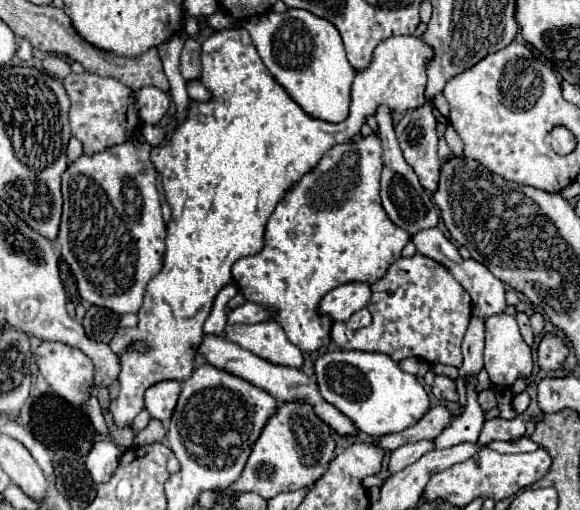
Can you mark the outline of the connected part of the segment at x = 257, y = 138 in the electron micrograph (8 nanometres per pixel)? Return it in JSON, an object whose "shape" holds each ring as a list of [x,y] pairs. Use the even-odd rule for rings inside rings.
{"shape":[[[239,27],[239,29],[221,29],[221,31],[215,31],[211,33],[205,41],[203,41],[203,51],[201,51],[201,83],[209,89],[211,93],[211,99],[201,103],[201,101],[191,101],[189,107],[187,107],[187,117],[175,127],[171,139],[167,141],[167,145],[163,147],[155,147],[153,153],[151,153],[151,161],[155,165],[155,169],[161,173],[163,177],[163,189],[165,189],[165,197],[171,205],[171,221],[167,225],[167,251],[165,251],[165,257],[163,257],[163,269],[161,273],[149,281],[149,287],[147,287],[147,293],[145,293],[145,301],[139,309],[139,325],[133,327],[133,329],[121,329],[113,339],[111,339],[111,349],[115,349],[115,353],[119,353],[121,357],[121,373],[119,373],[119,381],[121,381],[121,393],[115,401],[111,401],[111,407],[109,411],[113,413],[115,417],[115,423],[119,427],[125,427],[129,423],[133,423],[133,419],[137,417],[137,413],[143,409],[143,393],[149,385],[153,385],[155,381],[163,381],[163,379],[177,379],[177,381],[183,381],[187,377],[191,377],[193,373],[193,361],[195,361],[195,347],[199,345],[199,341],[203,339],[203,323],[207,319],[207,315],[211,313],[211,307],[213,307],[213,299],[215,295],[219,293],[219,289],[227,283],[231,283],[231,265],[241,259],[241,257],[247,257],[247,255],[257,255],[261,249],[263,249],[263,233],[265,233],[265,223],[269,219],[269,215],[273,213],[275,205],[279,203],[279,199],[283,197],[283,193],[287,189],[291,189],[291,185],[295,185],[295,181],[299,181],[305,173],[309,173],[317,163],[319,159],[323,157],[323,153],[327,153],[333,145],[339,145],[339,143],[347,143],[351,141],[361,125],[365,123],[365,119],[369,115],[375,115],[377,113],[377,107],[385,105],[389,107],[391,111],[399,111],[399,113],[405,113],[409,109],[417,109],[419,105],[425,103],[425,97],[423,97],[423,91],[425,91],[425,83],[427,83],[427,75],[425,75],[425,61],[431,57],[431,47],[429,45],[423,45],[423,41],[419,37],[413,37],[413,35],[407,35],[407,37],[389,37],[385,41],[381,41],[375,51],[373,51],[373,57],[371,57],[371,63],[369,67],[365,67],[363,71],[357,71],[355,79],[353,79],[353,85],[351,85],[351,107],[349,107],[349,117],[341,123],[327,123],[327,121],[321,121],[321,119],[315,119],[311,115],[307,115],[291,97],[289,93],[275,81],[275,77],[269,73],[269,69],[265,67],[265,63],[259,59],[259,53],[247,33],[247,29]],[[131,341],[147,341],[151,345],[151,353],[135,353],[135,351],[127,351],[127,345]]]}

